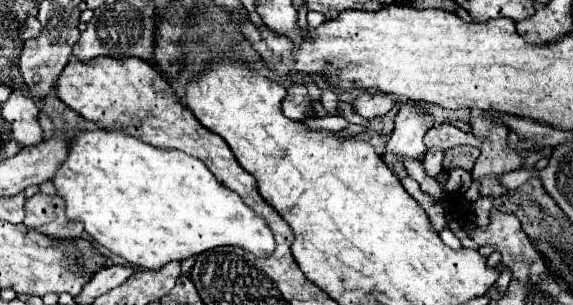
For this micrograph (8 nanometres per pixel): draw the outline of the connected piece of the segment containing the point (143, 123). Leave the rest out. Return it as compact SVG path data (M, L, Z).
M71 57L55 85L57 97L81 117L97 121L103 127L121 125L125 131L135 137L143 137L151 145L185 151L201 159L221 185L241 197L241 167L229 145L219 135L197 123L193 113L175 99L169 83L151 63L137 57L97 57L93 61L79 61L77 57Z

